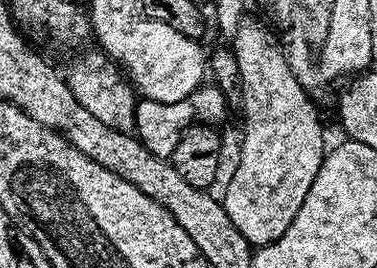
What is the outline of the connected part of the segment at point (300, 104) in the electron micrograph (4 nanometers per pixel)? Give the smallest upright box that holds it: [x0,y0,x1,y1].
[221,21,325,249]

